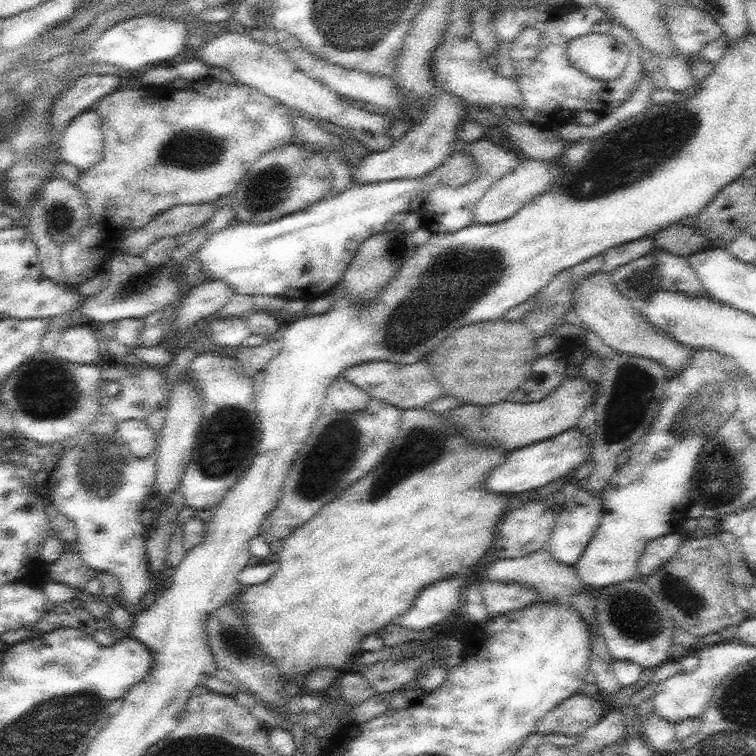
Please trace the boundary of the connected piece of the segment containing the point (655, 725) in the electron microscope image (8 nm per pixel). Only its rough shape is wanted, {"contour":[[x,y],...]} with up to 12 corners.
{"contour":[[650,712],[643,737],[656,753],[672,749],[677,723]]}

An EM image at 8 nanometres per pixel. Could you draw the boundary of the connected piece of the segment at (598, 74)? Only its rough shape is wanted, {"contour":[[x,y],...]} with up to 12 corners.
{"contour":[[593,32],[568,44],[568,61],[592,79],[628,71],[629,48]]}

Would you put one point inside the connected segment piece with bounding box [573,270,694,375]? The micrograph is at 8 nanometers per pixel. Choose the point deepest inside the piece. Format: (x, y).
(597, 300)

